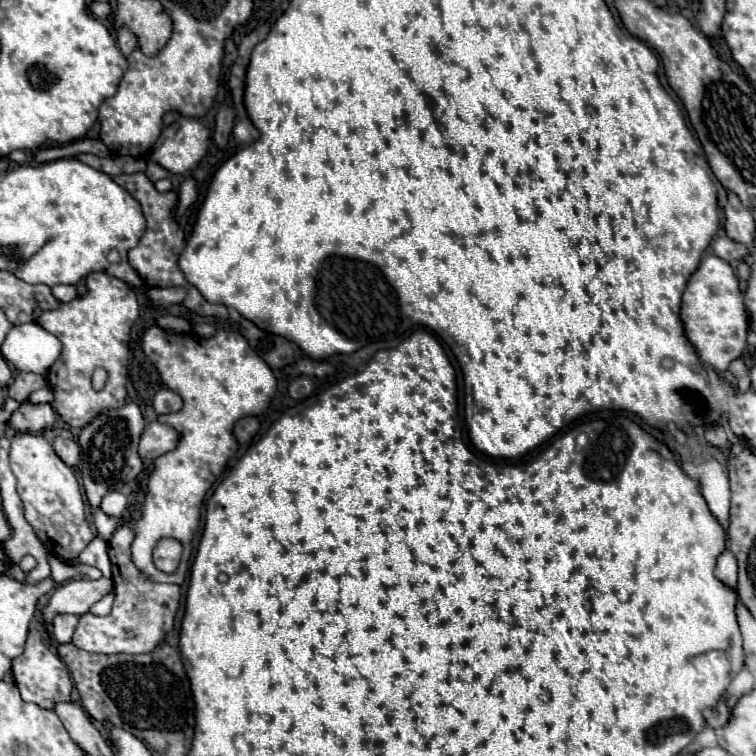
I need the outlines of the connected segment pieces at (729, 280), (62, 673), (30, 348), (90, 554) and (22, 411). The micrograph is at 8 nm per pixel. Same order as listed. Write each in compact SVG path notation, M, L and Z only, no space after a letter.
M714 254L702 258L698 270L688 280L688 288L682 296L680 316L684 320L688 340L694 344L706 364L712 364L716 370L724 372L732 360L742 356L742 350L746 346L748 314L736 272L726 260Z
M32 628L28 632L26 648L24 648L22 656L18 656L14 660L14 682L20 690L22 700L38 704L40 708L54 710L54 706L58 702L70 702L72 680L70 680L68 668L66 668L66 664L62 664L62 660L54 652L48 650L48 646L42 640L42 634L36 628Z
M36 322L14 326L2 344L2 356L16 372L34 372L42 376L48 374L60 350L60 340Z
M94 538L78 556L80 564L96 566L104 578L112 578L112 568L110 568L110 558L108 558L108 542L102 538Z
M28 400L22 402L22 406L12 414L10 426L16 428L18 432L44 432L46 428L52 428L56 422L56 412L52 410L50 404L40 404L34 406Z

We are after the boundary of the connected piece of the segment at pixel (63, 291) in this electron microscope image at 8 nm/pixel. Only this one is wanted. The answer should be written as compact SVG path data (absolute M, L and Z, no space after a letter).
M52 286L52 292L54 292L54 298L62 304L76 298L76 286Z

